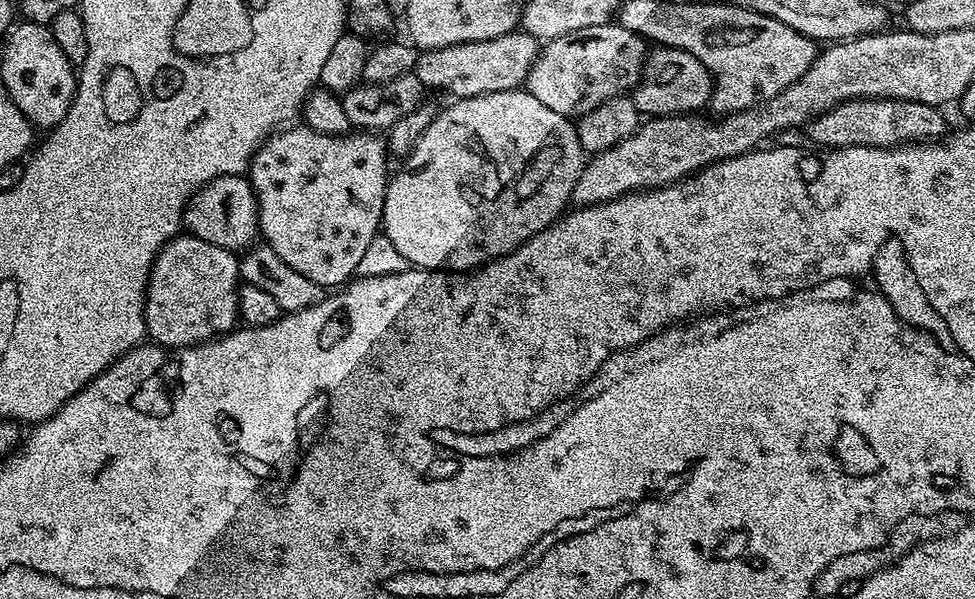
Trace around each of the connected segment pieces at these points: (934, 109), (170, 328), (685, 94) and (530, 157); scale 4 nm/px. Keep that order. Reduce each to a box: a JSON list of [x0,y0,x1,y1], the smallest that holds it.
[[806,100,949,149],[144,234,240,348],[630,47,712,117],[382,88,586,272]]

